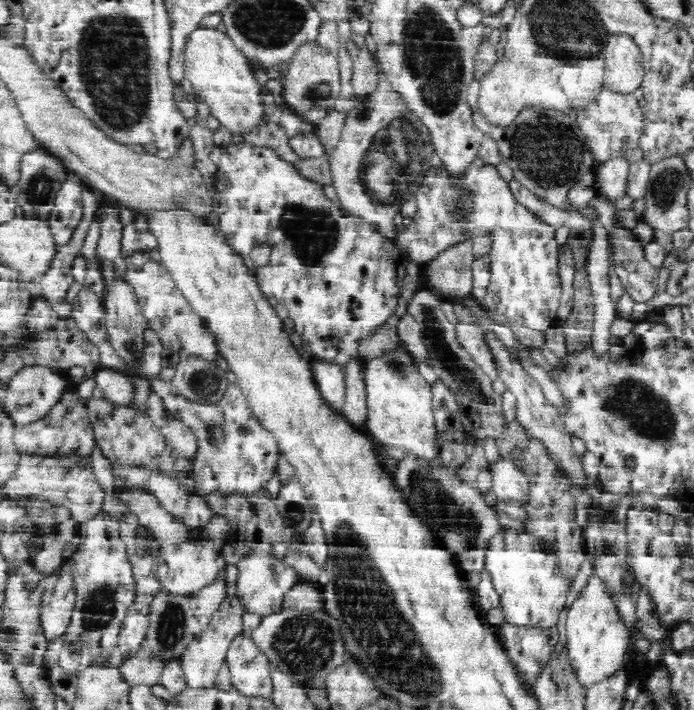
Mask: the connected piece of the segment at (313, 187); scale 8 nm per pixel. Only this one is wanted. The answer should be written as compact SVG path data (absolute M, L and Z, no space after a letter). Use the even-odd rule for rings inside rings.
M229 143L222 148L222 155L219 163L219 183L212 192L214 196L214 210L218 214L220 232L223 234L225 244L230 247L243 261L249 274L255 278L258 289L264 298L274 298L278 304L281 304L290 313L289 318L294 321L295 332L298 333L304 341L307 341L311 347L315 359L330 361L345 368L345 364L352 359L360 359L356 352L356 344L360 336L368 334L381 323L386 323L388 318L394 313L397 306L397 300L400 296L401 285L404 277L407 275L407 258L396 243L387 242L382 235L378 234L374 226L354 216L341 205L334 203L324 193L324 186L306 178L299 172L296 165L284 160L277 150L270 146L252 146L250 143ZM266 244L270 246L272 253L266 266L258 267L250 259L250 253L256 246Z

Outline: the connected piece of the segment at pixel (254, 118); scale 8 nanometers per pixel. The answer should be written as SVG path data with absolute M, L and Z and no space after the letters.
M196 27L186 36L184 48L184 77L192 84L194 95L200 98L201 102L209 105L211 115L217 118L222 126L225 126L234 133L246 134L255 130L264 121L264 108L262 95L264 89L257 83L256 78L250 71L250 65L244 56L234 47L230 37L216 28Z

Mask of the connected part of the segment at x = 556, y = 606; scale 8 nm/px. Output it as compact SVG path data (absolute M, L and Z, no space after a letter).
M504 530L493 538L486 550L486 564L500 595L504 622L539 629L556 626L566 606L567 583L558 570L558 560L550 552L516 550L514 530Z

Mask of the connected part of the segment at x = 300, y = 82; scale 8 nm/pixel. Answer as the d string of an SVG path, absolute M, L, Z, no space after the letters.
M317 41L309 42L296 52L293 61L289 64L289 71L282 78L282 95L285 102L292 104L292 106L288 106L289 110L301 116L310 112L314 106L306 106L306 104L314 102L314 100L308 100L306 94L310 94L310 90L314 90L314 86L322 84L322 82L324 84L339 82L338 57L328 53L328 50L319 45Z

